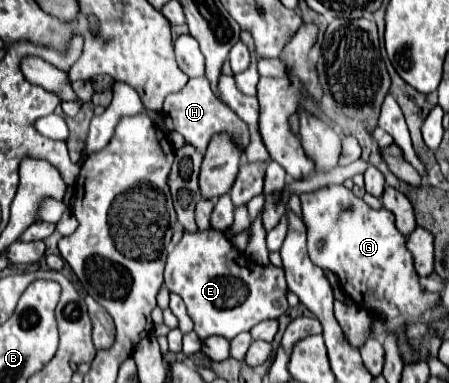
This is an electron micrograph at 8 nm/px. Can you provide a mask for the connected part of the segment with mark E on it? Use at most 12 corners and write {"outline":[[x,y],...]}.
{"outline":[[183,230],[165,284],[199,338],[289,308],[283,268]]}

